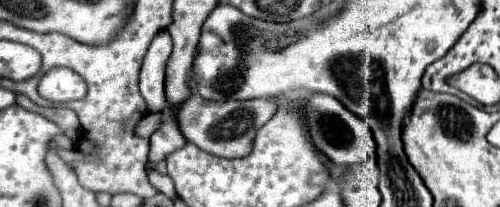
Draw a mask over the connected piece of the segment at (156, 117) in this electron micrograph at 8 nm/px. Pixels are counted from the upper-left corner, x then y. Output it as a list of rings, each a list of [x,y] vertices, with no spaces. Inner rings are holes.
[[[149,112],[138,125],[136,125],[136,133],[138,135],[142,135],[142,137],[150,137],[156,129],[160,129],[160,125],[162,125],[162,121],[164,121],[164,113],[156,112],[152,113]]]

